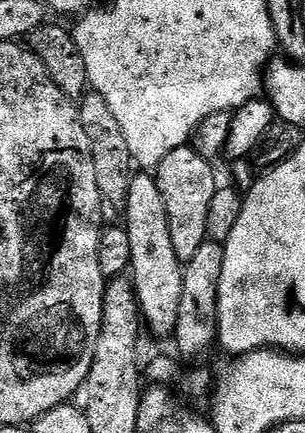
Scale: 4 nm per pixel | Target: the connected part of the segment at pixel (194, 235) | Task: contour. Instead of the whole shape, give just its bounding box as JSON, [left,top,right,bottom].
[156,146,220,262]

